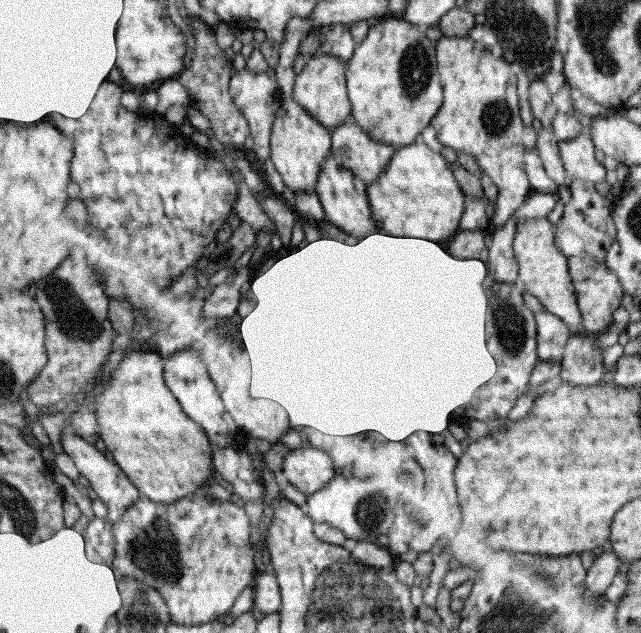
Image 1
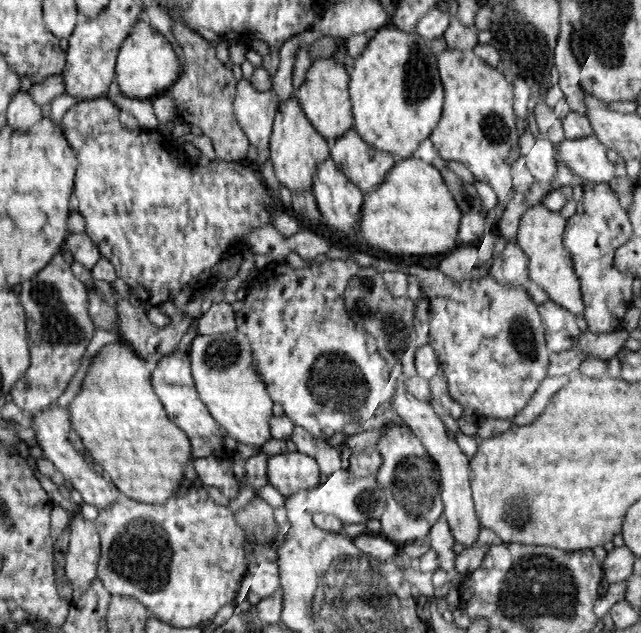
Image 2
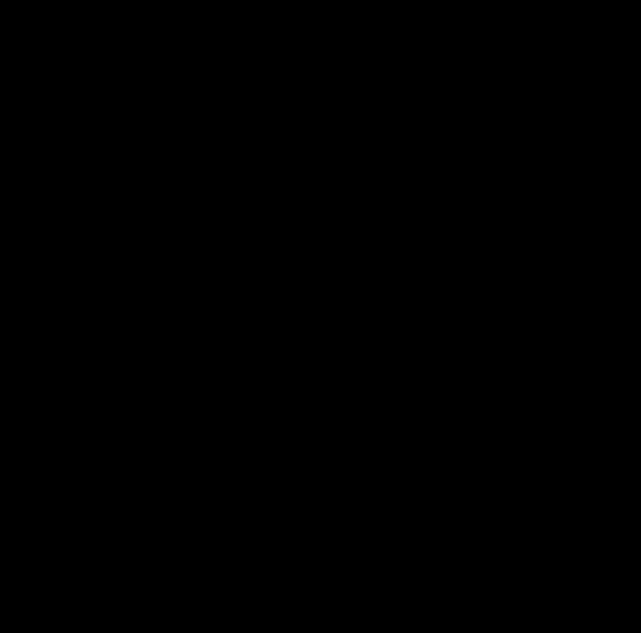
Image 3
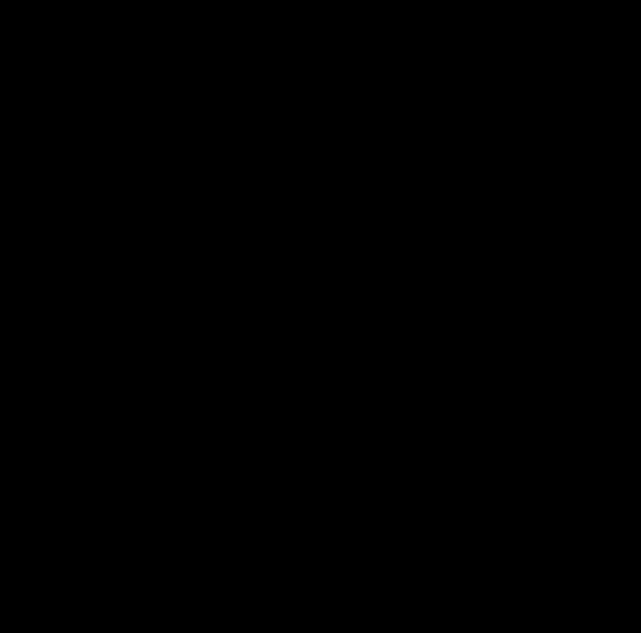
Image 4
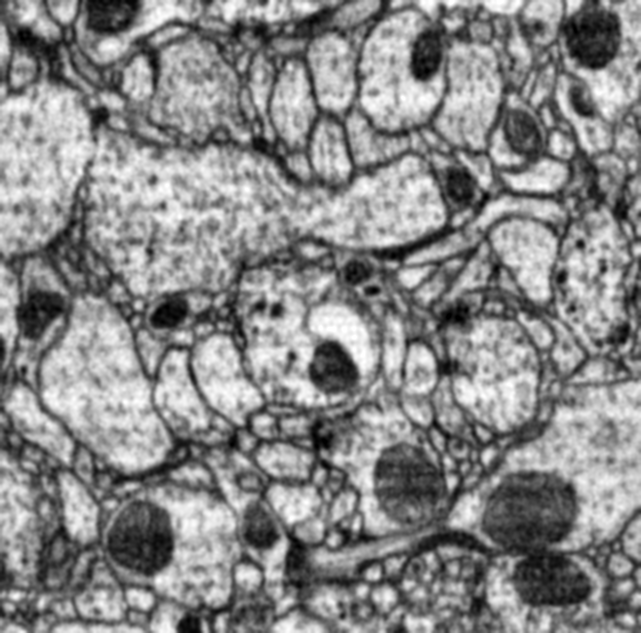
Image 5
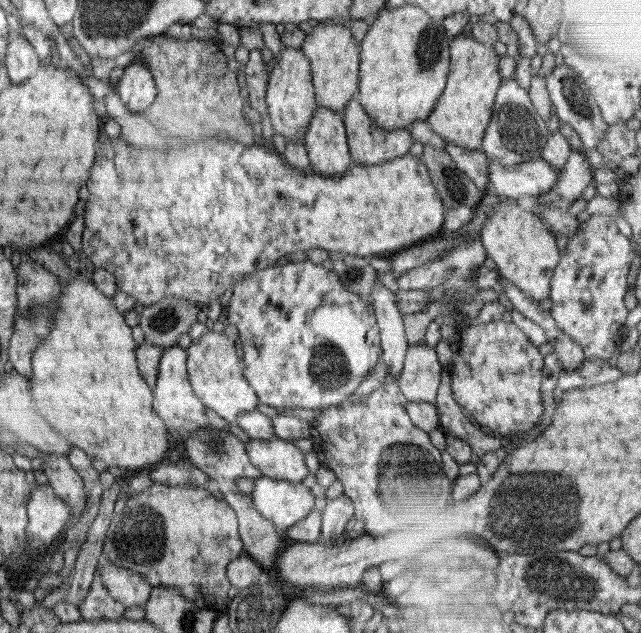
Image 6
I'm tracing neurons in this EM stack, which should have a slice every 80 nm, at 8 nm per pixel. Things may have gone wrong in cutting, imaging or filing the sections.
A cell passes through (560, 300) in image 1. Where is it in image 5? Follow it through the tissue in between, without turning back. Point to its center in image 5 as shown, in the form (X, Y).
(529, 249)

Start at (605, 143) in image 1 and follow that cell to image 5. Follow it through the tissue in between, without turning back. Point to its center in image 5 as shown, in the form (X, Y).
(593, 136)

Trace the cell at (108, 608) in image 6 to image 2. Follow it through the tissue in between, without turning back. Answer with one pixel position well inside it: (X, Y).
(87, 622)

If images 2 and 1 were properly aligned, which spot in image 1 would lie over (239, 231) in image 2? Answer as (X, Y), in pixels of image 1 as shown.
(238, 217)

